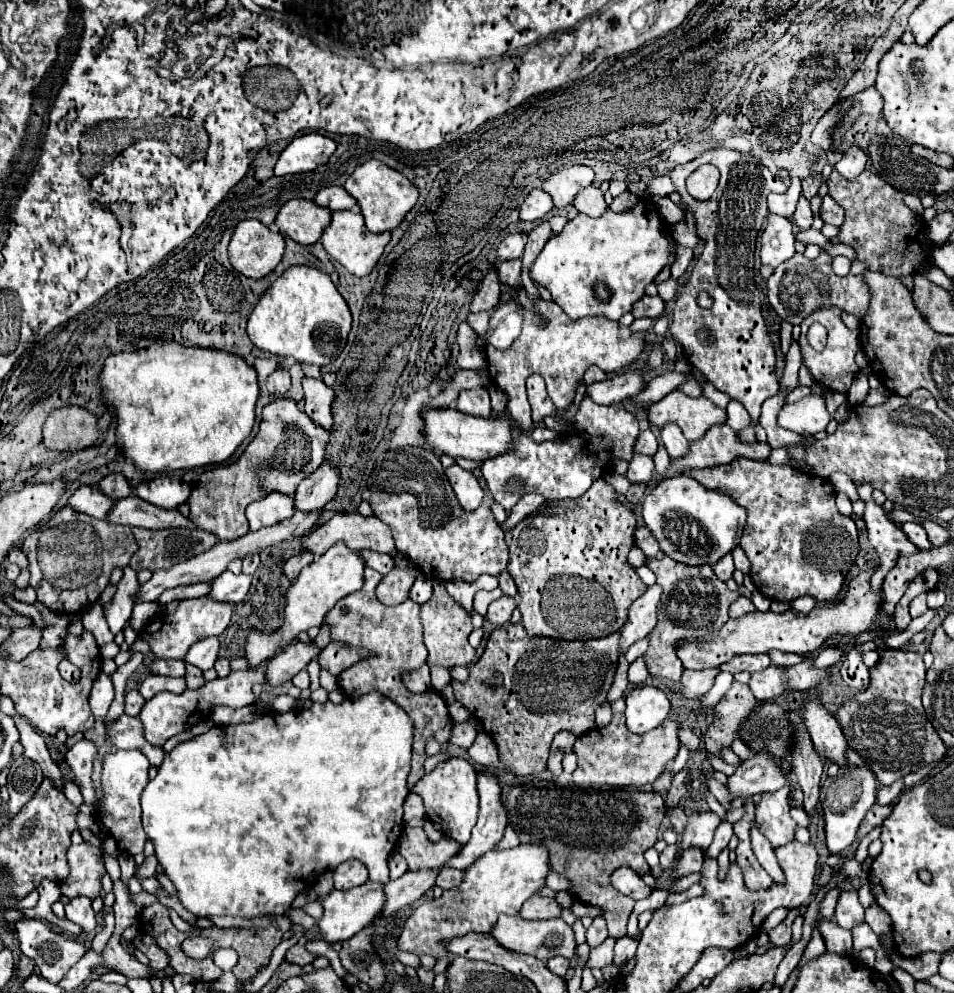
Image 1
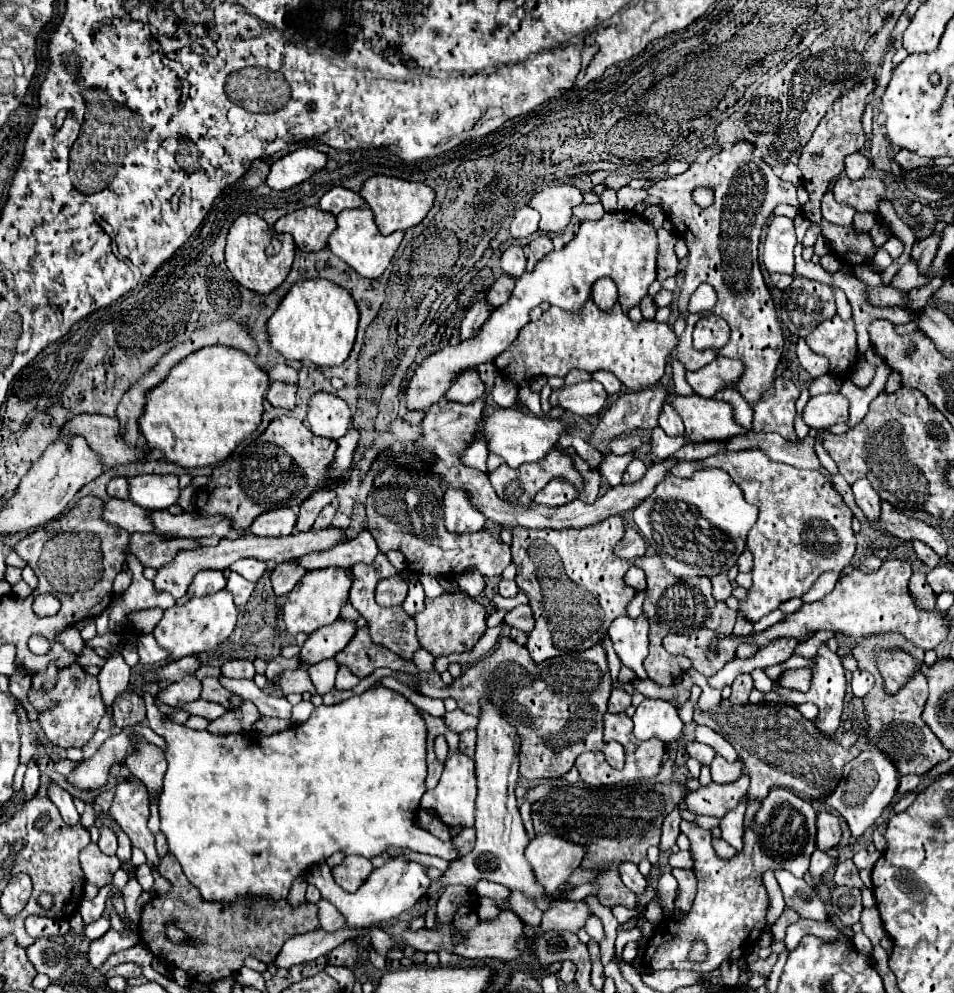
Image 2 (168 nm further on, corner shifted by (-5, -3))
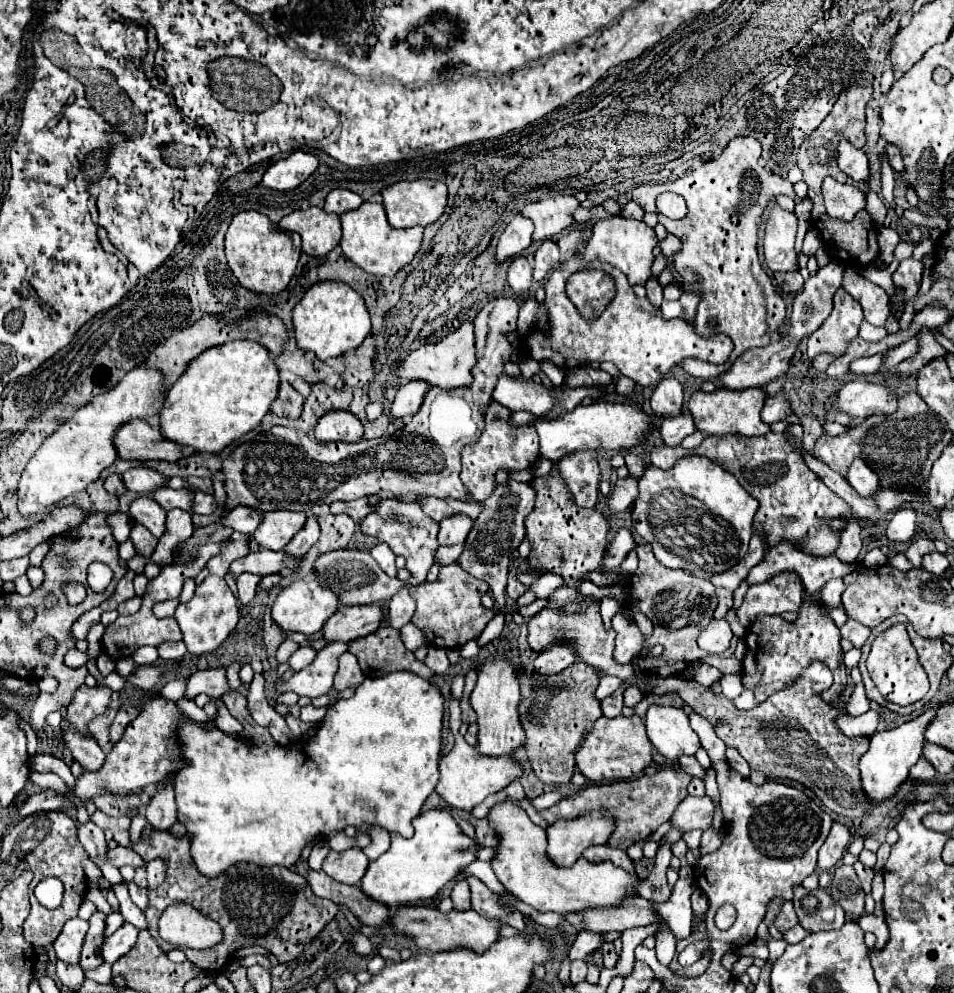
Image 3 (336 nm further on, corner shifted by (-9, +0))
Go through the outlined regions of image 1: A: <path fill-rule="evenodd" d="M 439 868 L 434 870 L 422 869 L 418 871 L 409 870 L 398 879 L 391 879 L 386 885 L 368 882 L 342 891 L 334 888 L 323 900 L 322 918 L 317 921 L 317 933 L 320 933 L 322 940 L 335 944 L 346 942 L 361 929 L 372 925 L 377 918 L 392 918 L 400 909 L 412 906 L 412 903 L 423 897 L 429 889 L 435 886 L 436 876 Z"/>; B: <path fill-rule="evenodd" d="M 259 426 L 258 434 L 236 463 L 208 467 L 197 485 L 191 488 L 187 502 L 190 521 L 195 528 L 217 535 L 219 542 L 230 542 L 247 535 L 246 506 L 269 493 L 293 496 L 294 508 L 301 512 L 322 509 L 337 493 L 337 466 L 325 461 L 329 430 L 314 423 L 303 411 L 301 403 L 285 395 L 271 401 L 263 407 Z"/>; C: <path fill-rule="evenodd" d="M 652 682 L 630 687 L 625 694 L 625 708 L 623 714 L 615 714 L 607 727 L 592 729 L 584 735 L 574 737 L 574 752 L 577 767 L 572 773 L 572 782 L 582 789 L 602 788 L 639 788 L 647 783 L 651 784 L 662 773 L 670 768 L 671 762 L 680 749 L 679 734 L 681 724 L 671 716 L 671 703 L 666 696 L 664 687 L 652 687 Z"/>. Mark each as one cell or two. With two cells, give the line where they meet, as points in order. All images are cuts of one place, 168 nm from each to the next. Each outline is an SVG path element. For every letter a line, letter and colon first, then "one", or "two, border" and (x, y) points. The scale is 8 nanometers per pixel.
A: two, border (383, 885), (382, 889), (385, 899), (378, 917)
B: two, border (324, 459), (296, 487), (293, 496)
C: two, border (624, 713), (624, 722), (627, 728), (637, 733), (644, 732), (660, 724), (669, 714)

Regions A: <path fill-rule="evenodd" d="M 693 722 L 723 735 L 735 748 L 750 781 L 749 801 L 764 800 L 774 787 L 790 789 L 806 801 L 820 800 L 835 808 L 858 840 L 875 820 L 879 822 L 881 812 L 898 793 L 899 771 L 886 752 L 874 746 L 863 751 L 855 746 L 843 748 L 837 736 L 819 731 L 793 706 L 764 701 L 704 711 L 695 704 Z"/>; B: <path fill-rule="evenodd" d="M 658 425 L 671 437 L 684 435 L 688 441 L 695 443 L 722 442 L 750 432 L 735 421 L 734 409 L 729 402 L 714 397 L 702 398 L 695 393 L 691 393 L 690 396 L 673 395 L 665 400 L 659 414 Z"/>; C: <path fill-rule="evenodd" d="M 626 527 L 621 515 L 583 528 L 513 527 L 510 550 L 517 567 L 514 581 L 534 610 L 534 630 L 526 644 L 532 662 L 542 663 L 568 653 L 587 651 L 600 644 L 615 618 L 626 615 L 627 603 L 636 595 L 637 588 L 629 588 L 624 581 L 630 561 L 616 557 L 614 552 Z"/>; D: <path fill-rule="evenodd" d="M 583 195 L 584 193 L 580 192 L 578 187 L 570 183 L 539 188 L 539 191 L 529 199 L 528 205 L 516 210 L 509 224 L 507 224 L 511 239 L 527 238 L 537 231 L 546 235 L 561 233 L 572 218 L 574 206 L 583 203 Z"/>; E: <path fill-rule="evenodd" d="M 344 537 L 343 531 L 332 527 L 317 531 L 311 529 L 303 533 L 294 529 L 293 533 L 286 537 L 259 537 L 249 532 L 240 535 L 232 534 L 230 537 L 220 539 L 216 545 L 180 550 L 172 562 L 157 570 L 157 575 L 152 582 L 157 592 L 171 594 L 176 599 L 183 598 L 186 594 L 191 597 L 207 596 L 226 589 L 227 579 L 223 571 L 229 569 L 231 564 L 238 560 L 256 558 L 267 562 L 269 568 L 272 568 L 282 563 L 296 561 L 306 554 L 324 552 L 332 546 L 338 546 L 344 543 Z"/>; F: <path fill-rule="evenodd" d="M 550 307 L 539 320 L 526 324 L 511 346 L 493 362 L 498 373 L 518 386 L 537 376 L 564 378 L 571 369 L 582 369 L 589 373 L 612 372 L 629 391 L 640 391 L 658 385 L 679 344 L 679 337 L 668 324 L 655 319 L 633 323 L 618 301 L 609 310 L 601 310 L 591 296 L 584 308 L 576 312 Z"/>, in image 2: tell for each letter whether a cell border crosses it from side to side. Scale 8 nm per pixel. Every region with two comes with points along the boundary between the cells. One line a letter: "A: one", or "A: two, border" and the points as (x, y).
A: two, border (862, 751), (843, 767), (842, 778), (833, 791), (821, 800)
B: two, border (671, 398), (671, 403), (682, 420), (684, 434)
C: one
D: two, border (527, 205), (539, 214), (538, 230)
E: two, border (222, 571), (219, 569), (203, 569), (199, 571), (191, 580), (187, 589), (188, 593)
F: one

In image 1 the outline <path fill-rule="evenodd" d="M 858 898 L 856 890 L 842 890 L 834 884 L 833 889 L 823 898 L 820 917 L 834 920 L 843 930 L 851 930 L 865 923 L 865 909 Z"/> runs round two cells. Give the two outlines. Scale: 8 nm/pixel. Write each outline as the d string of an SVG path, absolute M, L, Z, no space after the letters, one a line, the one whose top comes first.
M834 884L833 889L830 889L830 891L825 895L820 908L821 918L834 920L834 913L838 899L840 899L841 890L840 886Z
M841 890L834 913L834 921L843 930L851 930L856 925L865 923L865 909L858 898L856 890Z

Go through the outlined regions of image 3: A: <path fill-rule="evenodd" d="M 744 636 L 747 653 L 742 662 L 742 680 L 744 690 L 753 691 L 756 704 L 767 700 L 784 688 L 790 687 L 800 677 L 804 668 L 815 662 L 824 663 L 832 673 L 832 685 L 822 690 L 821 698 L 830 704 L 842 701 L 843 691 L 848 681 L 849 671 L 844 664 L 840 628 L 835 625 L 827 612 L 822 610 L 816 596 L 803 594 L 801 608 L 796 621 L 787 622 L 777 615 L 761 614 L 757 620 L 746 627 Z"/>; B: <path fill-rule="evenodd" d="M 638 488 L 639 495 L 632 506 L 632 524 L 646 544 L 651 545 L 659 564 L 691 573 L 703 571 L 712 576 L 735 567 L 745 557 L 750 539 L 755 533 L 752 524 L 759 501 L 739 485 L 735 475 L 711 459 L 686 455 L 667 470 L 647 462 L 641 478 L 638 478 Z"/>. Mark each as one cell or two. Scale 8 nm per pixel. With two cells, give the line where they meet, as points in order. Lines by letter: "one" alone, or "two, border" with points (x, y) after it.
A: one
B: one

